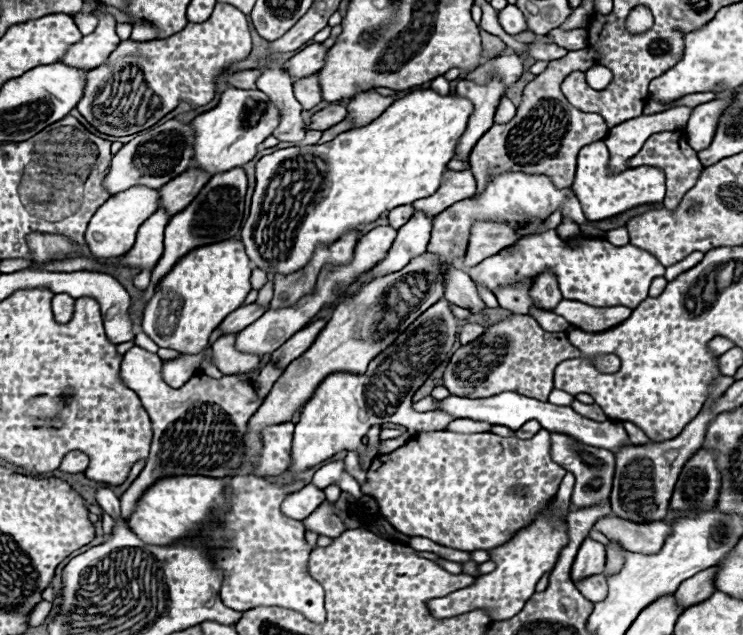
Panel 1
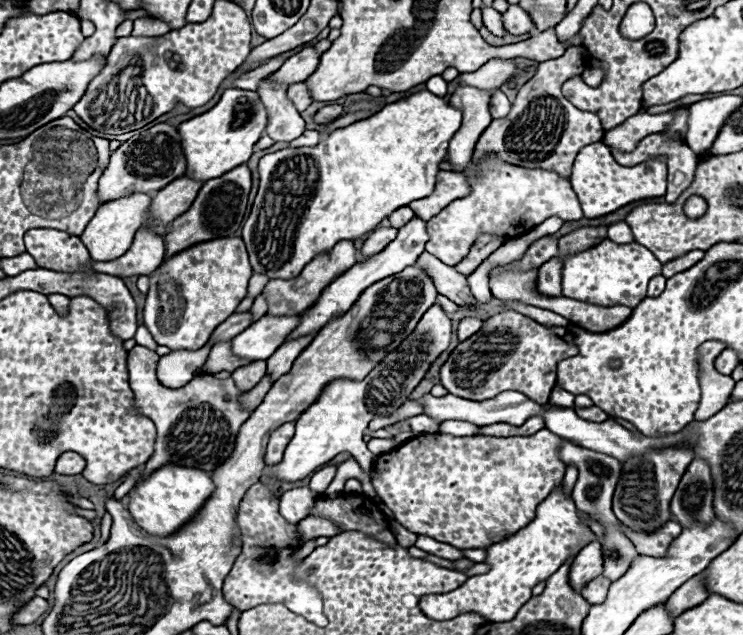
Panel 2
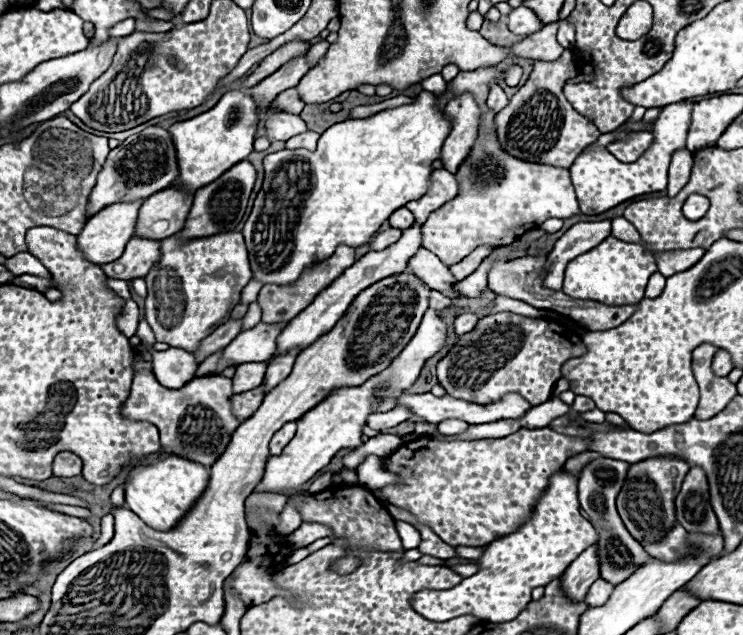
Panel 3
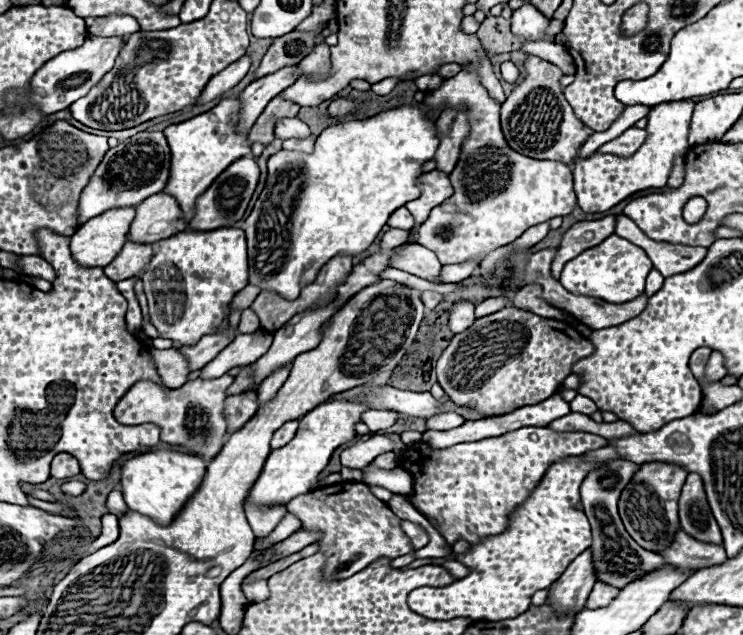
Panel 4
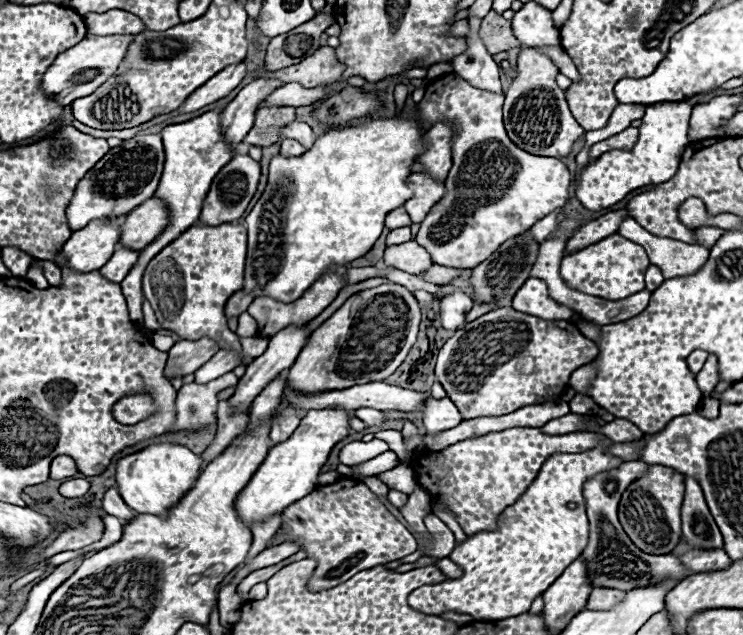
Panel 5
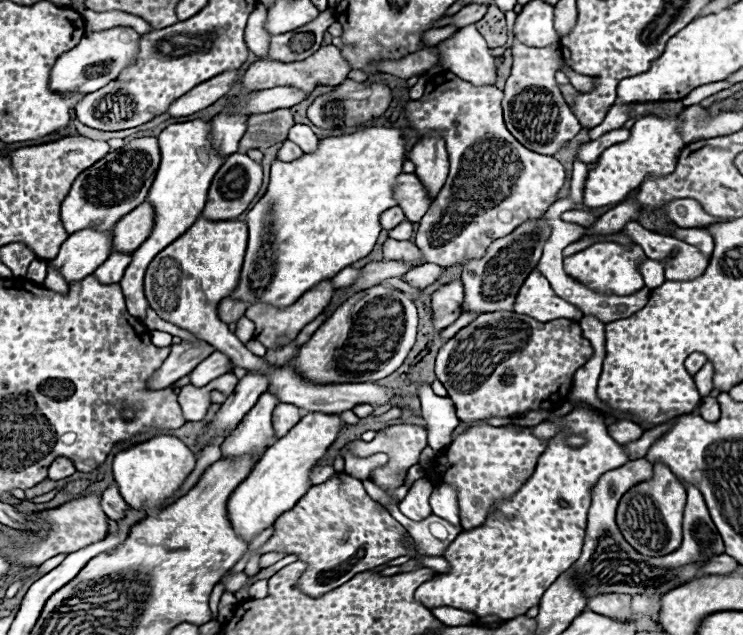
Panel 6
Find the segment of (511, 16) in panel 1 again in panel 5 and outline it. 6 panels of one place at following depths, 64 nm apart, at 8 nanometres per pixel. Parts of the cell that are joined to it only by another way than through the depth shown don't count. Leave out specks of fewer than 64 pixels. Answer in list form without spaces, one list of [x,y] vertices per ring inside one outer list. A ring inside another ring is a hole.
[[[526,2],[512,18],[514,36],[522,46],[558,46],[560,32],[552,24],[552,12],[536,2]]]

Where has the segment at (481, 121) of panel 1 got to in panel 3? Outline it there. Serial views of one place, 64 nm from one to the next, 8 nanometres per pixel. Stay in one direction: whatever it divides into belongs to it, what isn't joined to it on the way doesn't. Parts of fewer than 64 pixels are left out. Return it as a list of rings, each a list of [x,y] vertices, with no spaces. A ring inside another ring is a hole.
[[[462,94],[448,102],[448,106],[444,108],[444,116],[452,120],[452,132],[444,140],[440,160],[448,172],[456,172],[458,166],[464,162],[464,156],[468,156],[470,146],[476,138],[480,108],[472,100],[472,96]]]

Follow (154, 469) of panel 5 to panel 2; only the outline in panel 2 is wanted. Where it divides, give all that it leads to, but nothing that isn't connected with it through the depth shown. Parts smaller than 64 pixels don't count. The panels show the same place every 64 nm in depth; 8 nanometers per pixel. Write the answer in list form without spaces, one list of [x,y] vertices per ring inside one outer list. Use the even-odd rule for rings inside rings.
[[[164,464],[152,474],[142,476],[128,492],[128,510],[146,532],[156,536],[168,536],[176,532],[182,524],[186,524],[198,512],[198,508],[202,508],[204,500],[212,494],[212,490],[214,482],[208,472],[180,464]]]

